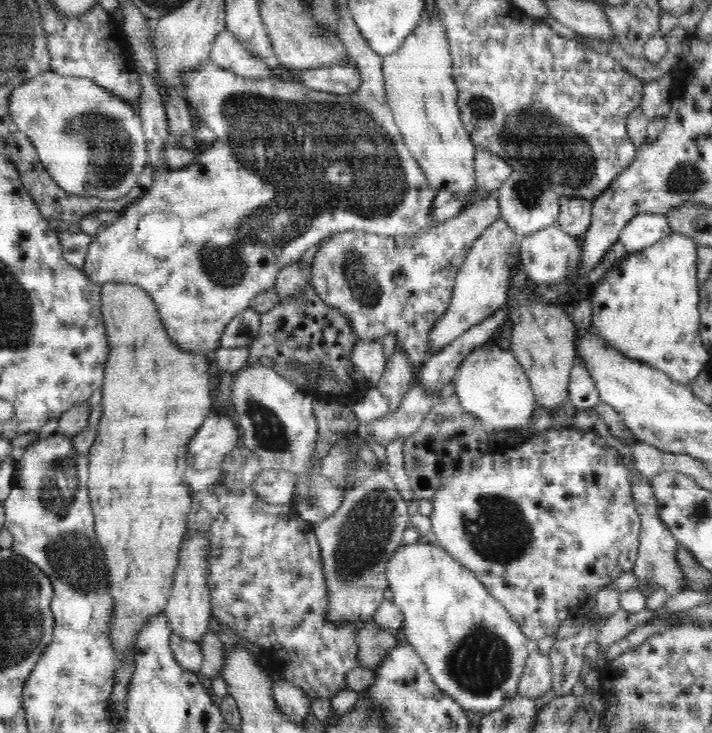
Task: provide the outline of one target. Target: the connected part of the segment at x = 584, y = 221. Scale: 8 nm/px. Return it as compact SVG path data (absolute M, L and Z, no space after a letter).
M560 196L557 226L562 232L582 240L592 222L592 205L586 197Z

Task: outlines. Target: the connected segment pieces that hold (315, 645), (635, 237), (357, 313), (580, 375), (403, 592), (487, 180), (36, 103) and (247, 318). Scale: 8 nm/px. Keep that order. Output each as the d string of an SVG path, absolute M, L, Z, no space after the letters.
M210 485L204 490L192 492L191 507L188 513L186 523L185 536L190 532L203 532L207 538L208 551L207 559L208 566L208 588L210 589L211 616L218 618L218 624L222 624L226 631L229 631L233 636L244 641L256 644L259 648L264 649L264 653L268 654L285 675L285 680L291 682L294 686L301 688L309 700L314 702L316 698L332 699L340 690L346 690L346 676L348 672L358 668L358 645L356 645L356 630L363 626L364 622L358 624L336 624L328 619L328 591L326 591L326 579L324 579L324 570L322 565L322 557L320 557L320 545L314 532L314 523L302 520L300 515L294 510L294 504L268 504L264 502L258 495L254 494L218 494L215 485Z
M638 214L626 223L619 234L619 241L628 253L639 253L647 246L670 236L670 233L672 230L666 215Z
M485 195L483 198L478 199L475 203L472 203L464 212L460 212L458 216L454 218L448 218L444 220L442 224L435 224L432 228L428 228L426 232L418 232L414 234L414 238L409 236L398 236L398 238L390 238L389 236L380 236L378 234L372 234L371 232L362 232L360 230L346 230L346 232L334 232L330 236L326 236L324 240L320 240L320 248L316 253L310 267L310 277L312 277L312 283L314 290L318 293L318 297L324 301L324 304L328 307L336 308L340 311L346 321L350 323L350 327L354 329L356 337L360 341L364 340L378 340L378 338L384 339L387 335L396 335L398 347L408 355L410 363L412 363L412 369L414 369L415 376L420 368L429 360L429 351L431 350L431 344L428 343L432 328L441 320L441 317L446 313L448 307L450 307L451 299L453 296L453 290L455 286L456 276L458 276L458 270L464 262L464 258L468 256L468 252L472 248L474 242L480 235L488 228L496 219L500 218L500 205L496 195Z
M580 362L570 372L568 398L578 410L588 410L601 401L594 380Z
M416 541L413 544L401 546L396 550L388 562L386 576L389 582L389 588L393 592L393 602L400 608L402 616L404 617L404 620L402 620L404 626L401 635L405 637L406 642L408 642L411 647L414 647L416 651L418 651L418 655L420 655L420 658L424 661L428 673L430 673L436 686L440 687L442 691L447 692L448 696L451 696L456 702L459 702L462 707L464 707L464 710L478 711L484 714L502 708L510 699L513 699L519 694L519 680L524 672L528 655L532 649L531 641L524 636L524 633L522 633L519 626L517 626L516 621L512 620L508 611L488 592L488 589L476 578L476 575L473 575L468 568L465 568L464 565L439 544L435 545L427 543L426 541Z
M475 149L476 186L482 193L496 192L514 170L500 155L486 149Z
M51 70L35 76L12 92L10 114L20 132L32 141L49 175L66 192L102 200L122 198L137 185L138 175L147 164L147 144L139 113L126 100L89 78L60 76Z
M248 307L238 317L235 317L224 330L220 337L220 347L224 348L242 348L250 346L252 340L259 334L261 316L254 311L254 308Z

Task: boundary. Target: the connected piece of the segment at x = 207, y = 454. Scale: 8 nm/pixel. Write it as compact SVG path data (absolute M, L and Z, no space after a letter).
M208 416L186 448L186 460L196 469L216 468L238 446L240 432L232 416Z

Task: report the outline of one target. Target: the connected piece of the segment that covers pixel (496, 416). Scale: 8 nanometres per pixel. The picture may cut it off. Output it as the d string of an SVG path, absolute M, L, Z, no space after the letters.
M491 343L475 349L463 359L451 382L453 382L453 394L458 397L464 411L473 414L490 430L518 429L528 425L534 416L537 400L529 378L512 350L501 350Z

